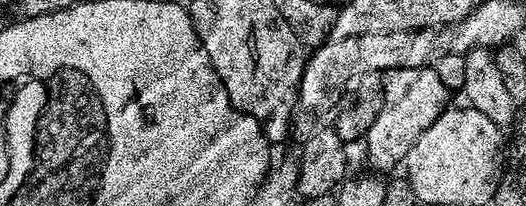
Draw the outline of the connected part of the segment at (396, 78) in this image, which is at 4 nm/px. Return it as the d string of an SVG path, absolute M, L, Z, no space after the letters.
M400 67L399 69L388 69L382 73L382 90L384 99L380 107L380 115L376 117L376 123L366 133L364 146L366 153L370 156L371 170L394 169L403 164L408 151L436 123L443 111L451 104L451 90L440 83L440 75L436 75L433 67L421 69L420 67Z

